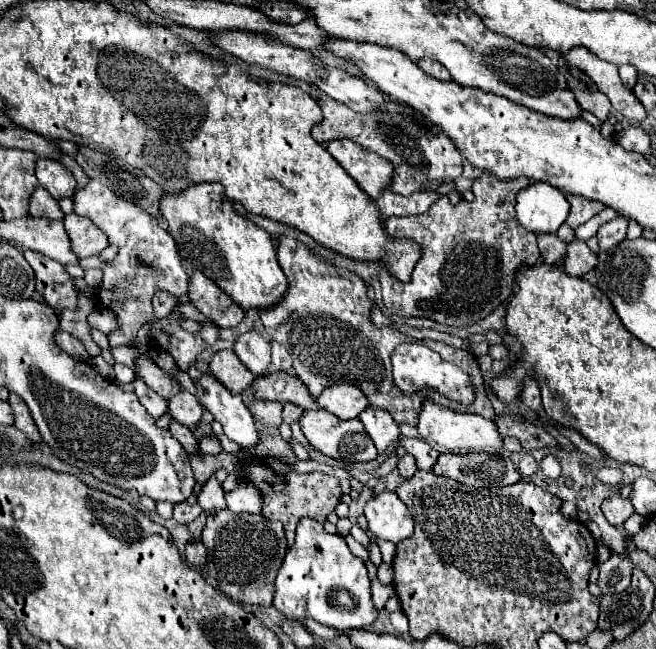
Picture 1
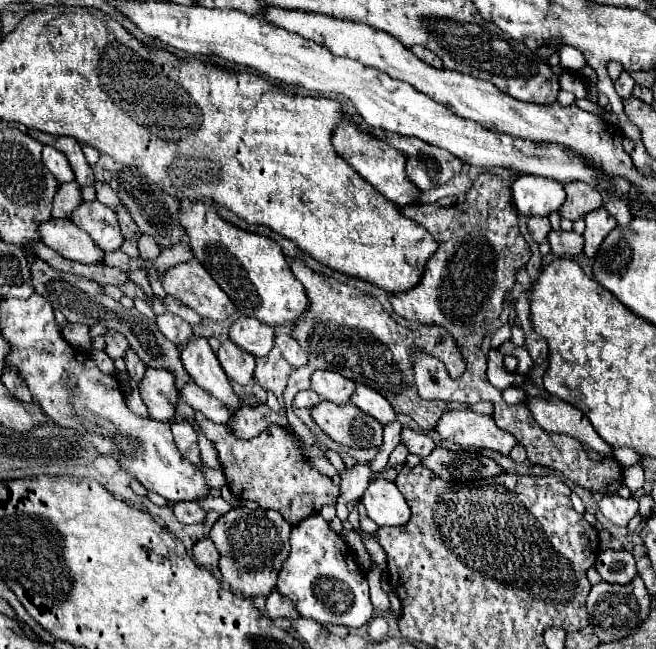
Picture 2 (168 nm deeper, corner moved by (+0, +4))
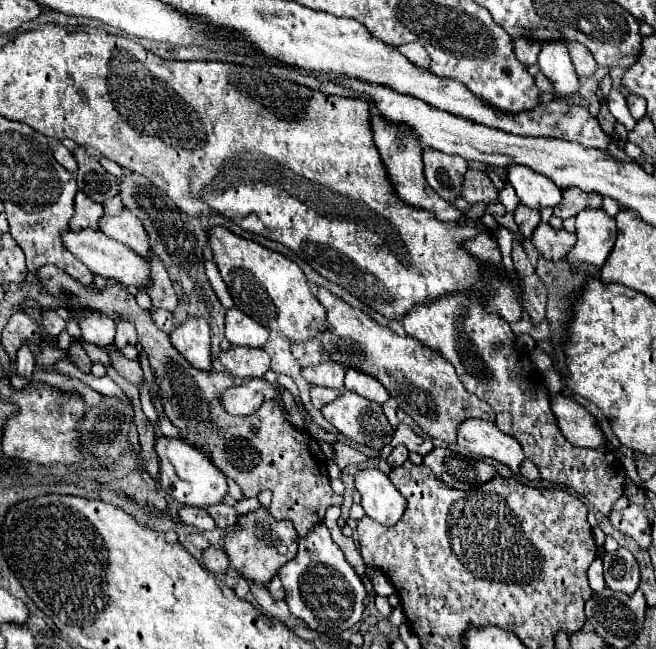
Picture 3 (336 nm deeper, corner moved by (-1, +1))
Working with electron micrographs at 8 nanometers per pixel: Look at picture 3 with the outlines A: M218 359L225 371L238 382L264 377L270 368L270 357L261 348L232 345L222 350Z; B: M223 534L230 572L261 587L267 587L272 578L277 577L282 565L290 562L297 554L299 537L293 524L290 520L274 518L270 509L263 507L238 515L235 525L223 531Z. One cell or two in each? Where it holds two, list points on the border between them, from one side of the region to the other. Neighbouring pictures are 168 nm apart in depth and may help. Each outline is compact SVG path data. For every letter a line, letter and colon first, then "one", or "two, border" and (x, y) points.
A: one
B: one

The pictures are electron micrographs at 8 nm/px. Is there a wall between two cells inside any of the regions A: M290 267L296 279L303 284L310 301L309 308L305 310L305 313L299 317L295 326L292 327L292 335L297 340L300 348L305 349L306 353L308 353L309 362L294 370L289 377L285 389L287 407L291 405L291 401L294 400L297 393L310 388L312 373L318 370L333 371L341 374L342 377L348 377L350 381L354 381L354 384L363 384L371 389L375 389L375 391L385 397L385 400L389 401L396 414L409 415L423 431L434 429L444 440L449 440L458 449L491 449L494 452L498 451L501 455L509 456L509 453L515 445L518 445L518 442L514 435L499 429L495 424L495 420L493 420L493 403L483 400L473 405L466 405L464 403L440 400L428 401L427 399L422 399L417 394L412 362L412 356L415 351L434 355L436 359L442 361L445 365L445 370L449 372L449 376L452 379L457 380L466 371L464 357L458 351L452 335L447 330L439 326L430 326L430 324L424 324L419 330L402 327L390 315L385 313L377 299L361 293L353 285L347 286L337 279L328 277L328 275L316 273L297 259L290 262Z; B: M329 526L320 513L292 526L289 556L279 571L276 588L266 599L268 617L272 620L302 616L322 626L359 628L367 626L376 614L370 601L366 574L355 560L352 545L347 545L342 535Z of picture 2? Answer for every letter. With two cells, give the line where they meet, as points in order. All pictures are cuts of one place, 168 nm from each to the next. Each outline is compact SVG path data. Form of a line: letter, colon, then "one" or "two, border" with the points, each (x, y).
A: two, border (492, 416), (481, 414), (470, 408), (448, 410), (438, 420), (435, 429)
B: two, border (275, 588), (287, 597), (299, 616)

